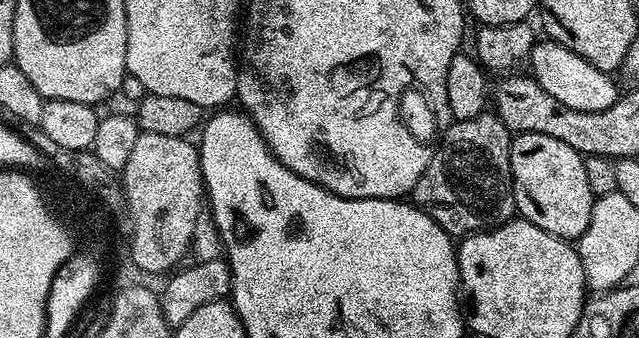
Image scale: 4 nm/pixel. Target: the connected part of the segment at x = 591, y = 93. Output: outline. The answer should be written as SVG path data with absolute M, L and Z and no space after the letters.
M537 40L530 56L531 65L531 76L535 77L538 84L547 93L554 95L558 103L566 103L566 107L574 111L601 113L616 102L618 88L616 89L615 83L612 82L613 78L598 71L598 67L586 63L586 59L574 55L574 51L562 47L556 41Z

